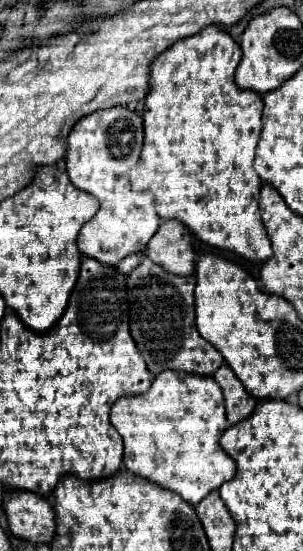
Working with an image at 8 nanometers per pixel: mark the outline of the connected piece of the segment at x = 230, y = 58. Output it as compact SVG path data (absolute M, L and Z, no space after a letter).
M209 25L197 35L177 41L151 63L151 85L145 97L145 141L139 171L147 189L155 195L155 211L161 219L183 221L203 243L263 263L271 257L271 241L259 213L261 181L253 169L255 147L261 131L263 99L251 89L239 89L233 73L241 59L241 47L219 25Z

